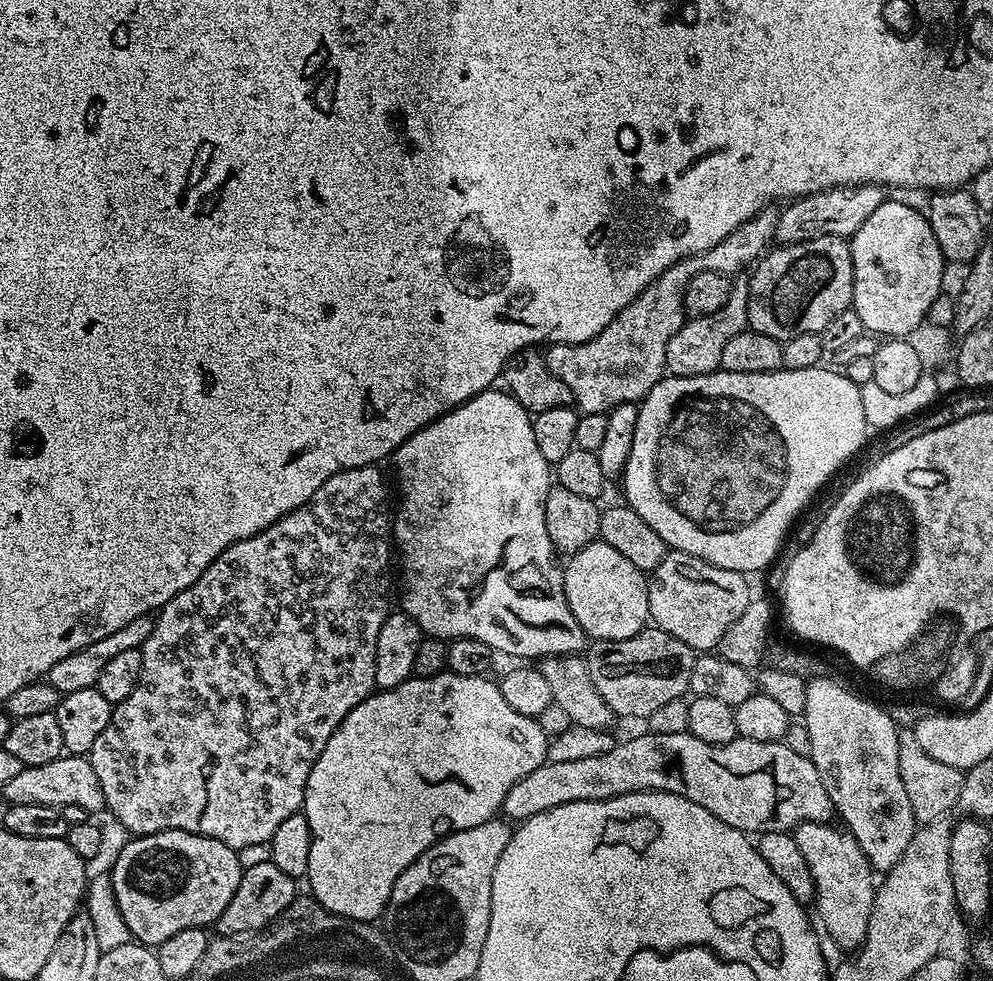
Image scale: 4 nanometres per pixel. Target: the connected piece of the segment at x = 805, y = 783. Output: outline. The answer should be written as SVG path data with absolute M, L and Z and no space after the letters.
M645 731L643 735L621 739L613 748L606 750L606 754L597 754L595 758L577 758L574 762L545 760L538 770L530 770L526 778L510 786L510 794L506 794L504 799L503 819L519 822L530 819L534 814L554 810L554 806L566 806L566 802L609 800L631 792L673 792L685 796L689 802L698 802L702 810L710 810L710 814L726 822L726 826L734 826L745 834L792 832L804 822L833 819L834 809L828 791L812 757L794 754L783 742L754 742L737 738L725 744L707 744L702 742L702 738L694 738L689 731L682 734Z

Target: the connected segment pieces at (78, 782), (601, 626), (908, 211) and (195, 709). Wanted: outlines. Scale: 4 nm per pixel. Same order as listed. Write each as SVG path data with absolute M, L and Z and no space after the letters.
M65 754L54 762L42 762L42 766L25 767L14 778L10 778L10 782L2 785L2 792L8 804L41 804L59 809L62 806L82 806L82 810L90 814L103 813L106 808L102 786L88 756Z
M597 538L582 550L567 557L564 569L564 593L570 614L582 626L585 637L597 640L634 638L649 623L648 576L618 554L614 546Z
M885 199L882 206L878 206L878 210L874 210L874 214L870 214L870 218L866 218L866 222L862 222L862 226L851 237L850 247L852 250L852 265L854 266L854 290L852 291L852 306L856 311L858 318L862 318L862 326L869 333L875 334L881 338L907 338L912 330L919 324L925 323L930 310L930 302L934 302L934 298L938 298L942 294L940 288L944 284L944 267L946 261L942 250L938 246L938 238L934 238L934 230L930 230L930 222L925 218L923 211L919 207L911 208L908 204L903 204L900 200Z
M367 464L361 468L351 468L345 472L334 474L325 484L318 486L318 490L308 499L308 503L304 507L288 512L266 530L262 530L242 542L231 544L225 552L218 554L218 558L200 575L198 582L194 582L194 586L182 590L182 594L178 594L171 602L159 609L152 625L150 638L146 638L142 649L142 674L138 678L138 686L134 690L134 694L130 694L130 698L121 702L124 708L140 708L140 720L152 720L152 724L140 724L140 830L136 836L149 836L155 832L165 832L166 830L182 830L206 838L214 838L226 846L242 850L246 846L269 843L274 830L278 830L278 826L282 826L282 822L286 822L286 818L290 818L290 814L303 809L306 782L310 778L310 770L314 766L314 762L318 762L322 750L326 750L326 742L330 742L334 730L344 721L346 714L350 714L350 710L354 710L354 706L358 706L366 697L373 695L376 688L374 658L378 646L378 630L382 630L382 622L386 622L390 611L388 591L392 588L392 552L394 553L394 537L392 535L394 512L391 507L388 509L388 484L384 481L380 470L377 465Z

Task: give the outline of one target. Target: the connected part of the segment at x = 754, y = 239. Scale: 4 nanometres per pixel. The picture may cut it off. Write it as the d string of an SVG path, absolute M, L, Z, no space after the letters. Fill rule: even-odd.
M765 206L755 216L751 216L746 222L739 224L730 234L726 234L726 238L722 238L722 242L718 242L716 246L710 246L710 250L700 252L697 256L688 256L685 260L679 260L677 264L671 264L659 278L652 281L650 286L646 286L646 290L642 290L642 294L638 294L638 298L634 298L634 302L630 302L630 306L621 310L594 338L581 344L547 345L544 352L546 366L551 372L558 374L558 378L562 378L562 382L566 382L566 386L574 389L577 397L592 396L590 408L593 412L607 413L609 410L617 408L619 404L636 404L643 400L644 395L666 375L664 366L666 342L670 342L670 338L674 338L674 334L678 334L678 330L684 325L686 319L684 287L690 282L690 278L694 278L694 274L703 272L721 272L724 276L732 278L741 273L738 271L742 268L747 269L749 266L755 265L756 261L769 251L770 245L775 241L779 217L780 213L775 207Z

